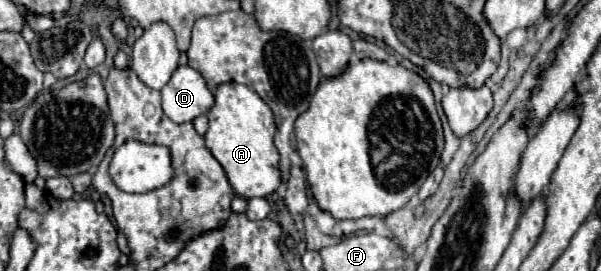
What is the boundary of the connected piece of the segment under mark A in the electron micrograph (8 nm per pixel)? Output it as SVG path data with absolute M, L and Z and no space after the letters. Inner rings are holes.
M229 82L215 90L215 106L207 116L209 130L205 134L205 144L223 166L235 194L245 200L273 194L283 180L279 170L279 150L273 144L275 120L271 108L251 88Z

